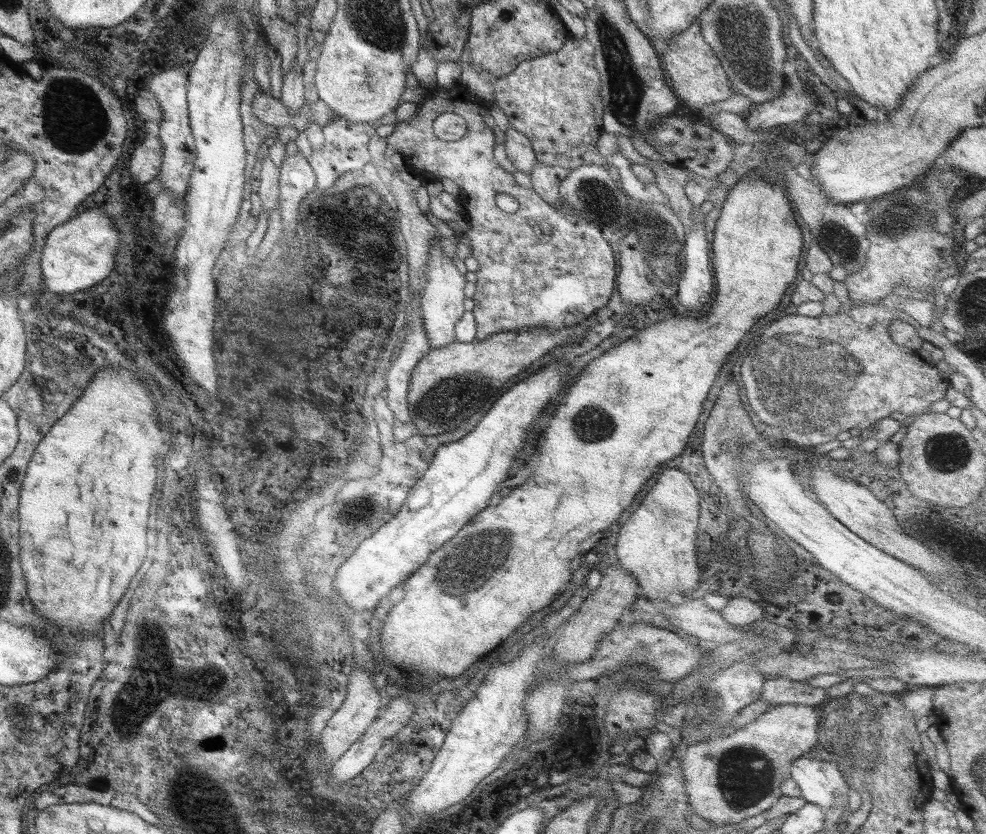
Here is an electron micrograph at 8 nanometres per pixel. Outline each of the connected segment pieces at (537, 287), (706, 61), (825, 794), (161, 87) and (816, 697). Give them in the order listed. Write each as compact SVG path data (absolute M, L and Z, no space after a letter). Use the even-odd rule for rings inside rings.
M457 83L450 89L433 88L427 91L422 103L417 107L414 117L404 123L399 123L386 137L387 146L403 158L403 168L415 178L427 182L439 181L442 178L451 180L458 186L458 200L462 206L469 229L466 230L467 244L471 250L471 258L477 261L476 287L472 296L474 308L471 311L476 322L474 340L485 340L490 334L500 332L516 332L524 329L542 326L550 330L559 330L569 325L575 325L590 317L596 310L607 304L614 291L615 258L609 243L602 237L601 231L594 224L577 218L564 204L560 202L553 208L543 202L538 194L531 189L519 186L512 177L501 168L493 158L493 142L495 132L483 123L483 115L489 112L490 103L469 93L467 86ZM442 112L458 114L466 120L466 133L453 142L442 141L432 131L433 120ZM496 194L513 196L519 207L514 213L505 213L495 205Z
M696 21L685 30L670 36L666 39L666 43L666 51L659 56L660 67L673 94L689 108L706 110L708 105L721 102L732 95L729 79L721 68L716 54L707 46L700 35Z
M800 756L791 765L790 779L798 786L803 802L814 804L823 811L834 805L834 794L845 797L847 794L843 775L830 761Z
M172 66L158 74L151 75L146 84L148 91L155 97L161 109L161 120L158 122L158 139L161 143L161 167L156 174L163 190L169 190L174 198L184 198L188 185L189 173L193 168L194 142L188 125L186 105L187 74L180 66Z
M777 677L766 679L758 696L771 707L783 704L797 704L815 707L826 697L825 688L815 688L801 681Z

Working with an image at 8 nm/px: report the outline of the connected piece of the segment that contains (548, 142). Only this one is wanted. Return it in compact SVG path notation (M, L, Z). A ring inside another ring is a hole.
M569 37L561 48L553 52L520 62L507 75L492 79L493 105L503 111L510 128L529 140L537 164L559 166L565 170L582 165L605 167L608 159L597 151L597 138L603 133L603 103L600 96L600 78L593 60L594 48L584 38Z

